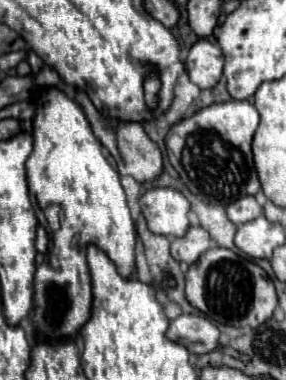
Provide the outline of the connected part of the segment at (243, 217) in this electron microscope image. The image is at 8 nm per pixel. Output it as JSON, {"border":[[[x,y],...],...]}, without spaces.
{"border":[[[244,196],[244,198],[236,200],[236,202],[232,202],[226,208],[226,214],[228,214],[230,222],[246,224],[248,220],[254,220],[254,218],[262,216],[262,206],[256,202],[254,196]]]}

